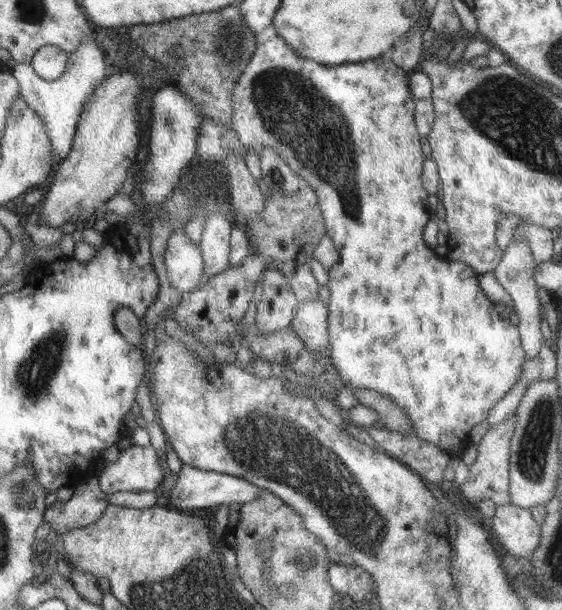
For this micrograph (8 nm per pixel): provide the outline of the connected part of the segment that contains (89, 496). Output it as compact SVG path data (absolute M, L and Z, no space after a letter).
M96 478L73 486L74 494L67 502L58 500L44 511L44 520L51 524L53 536L96 522L108 508L109 495L100 490Z

